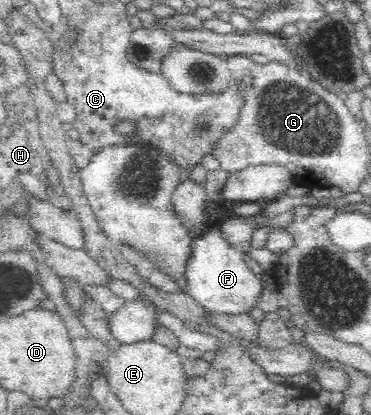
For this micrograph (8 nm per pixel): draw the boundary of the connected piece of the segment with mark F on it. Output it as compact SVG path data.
M219 226L194 238L194 253L187 265L189 296L214 314L242 315L259 307L266 286L243 260L243 253L233 250L220 234Z

